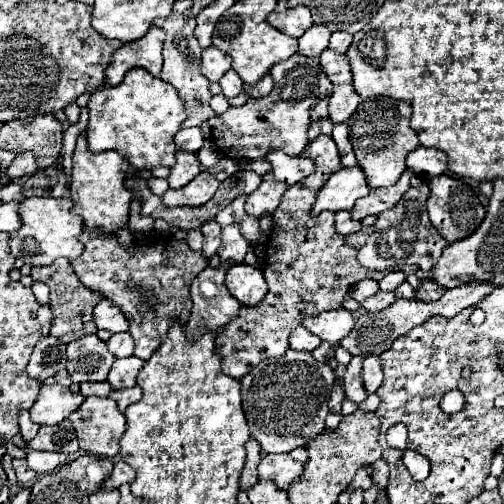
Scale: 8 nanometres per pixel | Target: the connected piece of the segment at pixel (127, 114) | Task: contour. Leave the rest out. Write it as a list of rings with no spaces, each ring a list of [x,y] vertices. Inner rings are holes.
[[[130,69],[124,83],[108,87],[90,97],[90,121],[86,127],[88,147],[92,153],[108,149],[118,151],[136,171],[152,171],[154,167],[174,167],[174,135],[180,131],[186,113],[176,89],[166,81],[152,77],[146,69]]]

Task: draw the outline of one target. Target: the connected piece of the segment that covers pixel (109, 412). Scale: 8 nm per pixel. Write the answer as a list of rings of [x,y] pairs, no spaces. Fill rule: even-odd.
[[[88,397],[70,413],[70,423],[76,429],[82,451],[98,457],[114,457],[118,441],[126,431],[126,417],[110,397]]]

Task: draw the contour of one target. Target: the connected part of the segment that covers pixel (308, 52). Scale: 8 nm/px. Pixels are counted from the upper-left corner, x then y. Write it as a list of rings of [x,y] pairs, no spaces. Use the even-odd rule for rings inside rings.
[[[312,25],[300,39],[298,39],[298,53],[306,57],[318,57],[328,47],[330,31],[326,25]]]

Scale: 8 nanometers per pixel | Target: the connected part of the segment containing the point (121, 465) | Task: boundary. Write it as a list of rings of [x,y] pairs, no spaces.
[[[118,461],[116,465],[114,465],[114,469],[112,469],[112,473],[110,473],[110,477],[102,483],[102,489],[118,489],[120,485],[124,485],[124,483],[132,483],[134,481],[134,469],[128,465],[128,463],[124,463],[124,461]]]

